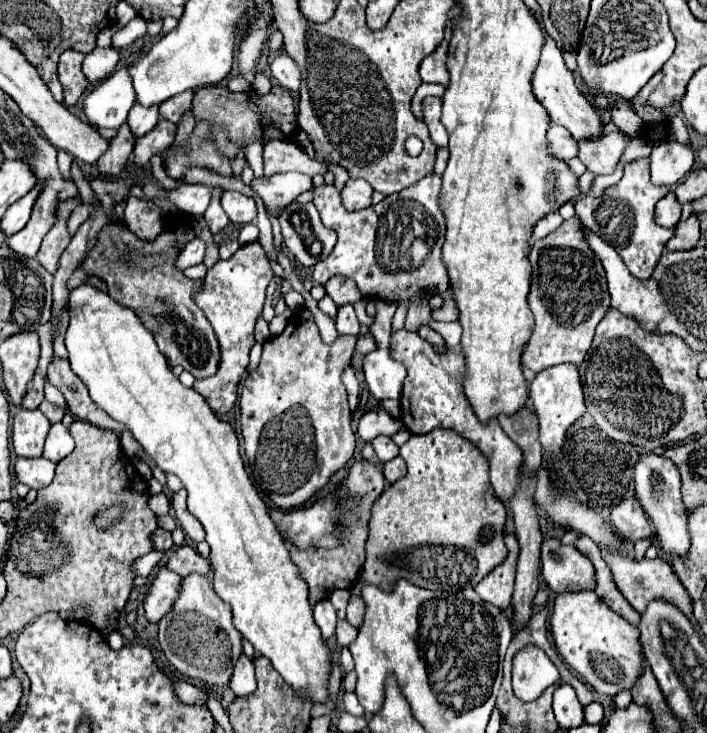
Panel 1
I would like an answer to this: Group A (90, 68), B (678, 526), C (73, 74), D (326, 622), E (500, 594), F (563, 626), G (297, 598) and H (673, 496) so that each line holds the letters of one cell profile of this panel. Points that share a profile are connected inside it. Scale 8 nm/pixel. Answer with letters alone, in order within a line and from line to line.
A
B H
C
D
E
F
G

